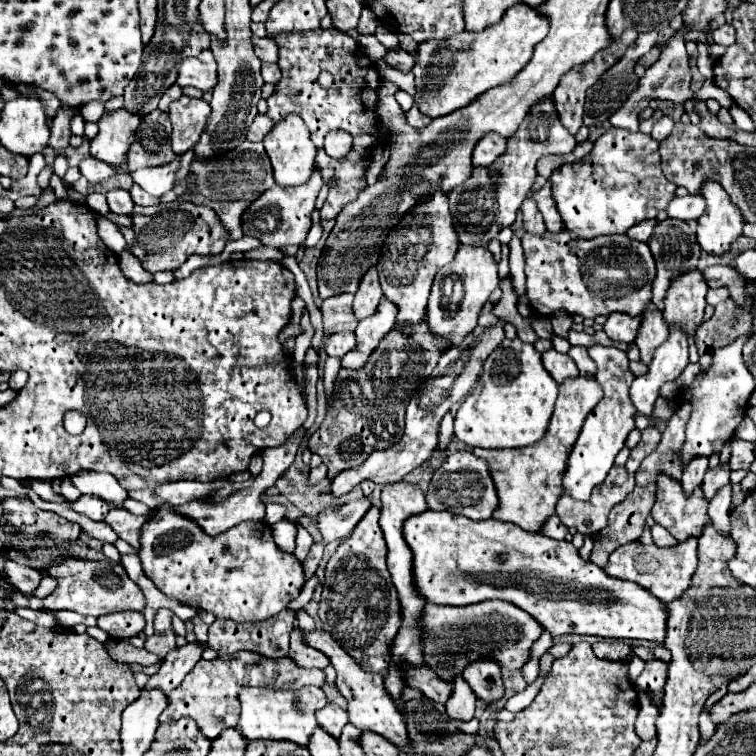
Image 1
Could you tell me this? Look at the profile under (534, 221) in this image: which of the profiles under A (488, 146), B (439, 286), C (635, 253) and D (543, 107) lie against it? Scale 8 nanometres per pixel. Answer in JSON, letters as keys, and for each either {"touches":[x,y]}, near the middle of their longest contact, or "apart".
{"A":"apart","B":"apart","C":{"touches":[534,235]},"D":{"touches":[523,202]}}

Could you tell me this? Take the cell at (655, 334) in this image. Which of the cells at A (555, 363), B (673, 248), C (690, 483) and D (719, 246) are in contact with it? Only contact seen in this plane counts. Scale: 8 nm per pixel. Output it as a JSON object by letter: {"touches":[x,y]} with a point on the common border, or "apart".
{"A":"apart","B":{"touches":[656,305]},"C":"apart","D":"apart"}

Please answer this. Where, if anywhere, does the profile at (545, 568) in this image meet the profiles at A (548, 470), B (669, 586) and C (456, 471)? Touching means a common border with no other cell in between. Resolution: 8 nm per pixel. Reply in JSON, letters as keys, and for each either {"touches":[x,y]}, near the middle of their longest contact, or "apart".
{"A":{"touches":[516,524]},"B":{"touches":[636,584]},"C":{"touches":[460,515]}}

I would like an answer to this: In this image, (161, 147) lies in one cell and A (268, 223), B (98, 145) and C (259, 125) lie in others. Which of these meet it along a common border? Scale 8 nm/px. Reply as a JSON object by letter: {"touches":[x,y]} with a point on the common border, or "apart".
{"A":"apart","B":{"touches":[132,141]},"C":"apart"}

